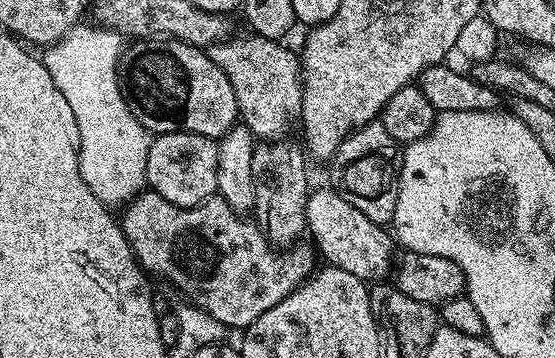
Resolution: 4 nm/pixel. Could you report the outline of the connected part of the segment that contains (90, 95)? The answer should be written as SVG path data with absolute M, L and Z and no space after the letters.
M77 24L59 42L44 48L43 62L59 93L67 97L71 113L75 113L81 142L77 160L87 189L101 203L124 205L146 186L151 135L131 113L119 78L124 38L115 29L91 25Z

